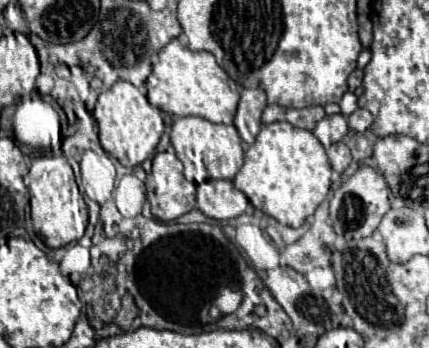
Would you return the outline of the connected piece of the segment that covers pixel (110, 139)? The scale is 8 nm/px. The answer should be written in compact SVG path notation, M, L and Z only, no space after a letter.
M128 81L114 83L112 89L104 91L98 97L94 117L98 121L98 135L102 148L108 151L108 155L116 157L124 167L136 167L144 159L152 157L164 131L161 110L150 105L146 95L140 93Z

